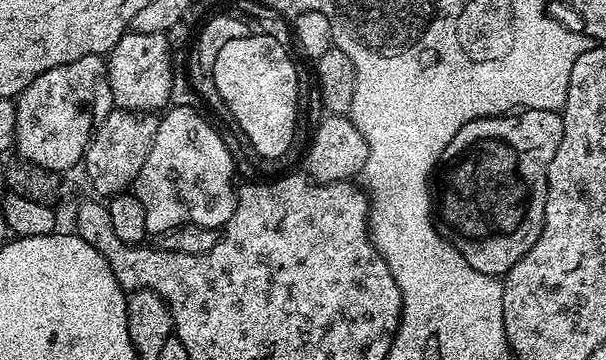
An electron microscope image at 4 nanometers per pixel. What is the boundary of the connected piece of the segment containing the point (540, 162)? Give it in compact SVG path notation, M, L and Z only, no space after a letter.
M525 109L501 117L482 117L476 121L470 121L469 123L465 123L465 127L461 127L461 131L457 131L457 135L453 135L449 147L445 147L445 151L439 160L437 176L433 181L433 189L437 194L438 224L445 230L446 236L449 238L451 244L458 249L461 256L463 256L465 263L469 263L469 267L473 267L477 271L481 271L490 277L505 275L521 258L523 258L525 251L529 251L529 247L533 247L533 243L537 243L537 239L541 235L543 220L545 219L547 172L549 171L549 163L553 163L553 155L557 155L557 147L561 147L562 134L563 119L558 112Z

